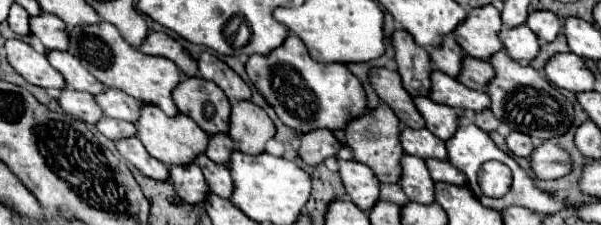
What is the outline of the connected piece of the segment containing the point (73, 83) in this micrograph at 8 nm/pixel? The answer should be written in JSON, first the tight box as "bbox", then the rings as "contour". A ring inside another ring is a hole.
{"bbox":[47,51,107,95],"contour":[[[51,51],[51,53],[47,53],[47,59],[65,77],[69,89],[87,91],[91,95],[99,95],[99,93],[103,93],[107,89],[71,53],[67,53],[67,51]]]}

